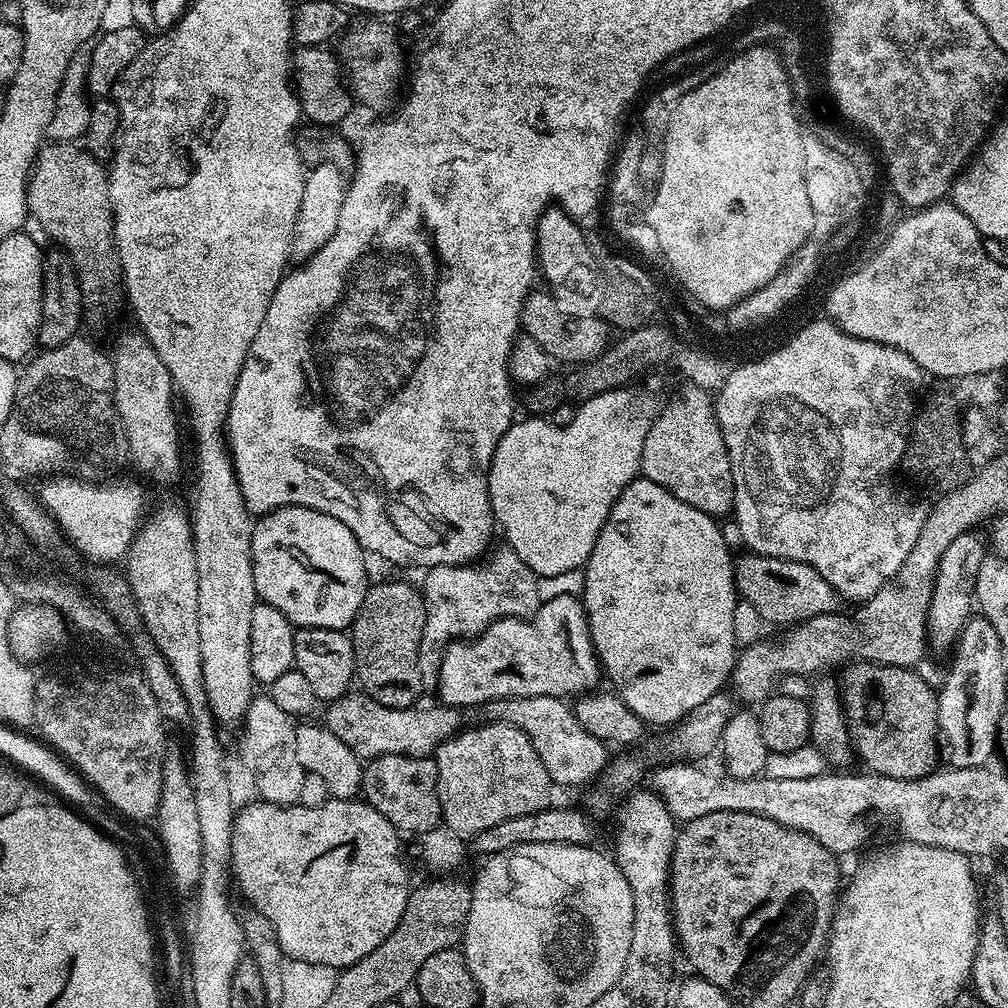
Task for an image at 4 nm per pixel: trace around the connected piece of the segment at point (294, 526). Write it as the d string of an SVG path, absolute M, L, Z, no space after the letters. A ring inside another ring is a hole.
M302 506L275 508L267 516L259 517L252 530L252 573L254 574L256 595L263 603L274 606L274 610L278 610L296 628L338 628L344 630L351 625L352 619L358 614L370 587L368 568L364 565L364 559L366 559L366 553L354 538L352 531L346 526L342 526L342 522L338 522L338 518L334 518L330 514L322 514L313 508L303 508Z

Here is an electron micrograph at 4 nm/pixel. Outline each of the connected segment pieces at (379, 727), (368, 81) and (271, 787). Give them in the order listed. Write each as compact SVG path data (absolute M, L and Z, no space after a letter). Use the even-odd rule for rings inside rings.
M352 690L346 696L339 696L327 705L328 720L326 726L354 754L361 758L379 758L386 754L402 754L403 756L432 756L440 745L445 744L449 738L461 731L465 723L465 713L459 708L449 708L447 706L435 706L436 708L420 708L413 706L410 708L391 708L373 700L372 697L364 695L363 691ZM452 719L448 725L443 724L443 720ZM419 732L428 732L429 740L424 740L421 744L414 741L404 741L407 736L416 736Z
M380 18L361 20L364 20L361 24L356 24L353 28L351 25L339 37L338 45L340 44L340 48L338 47L338 52L346 61L346 68L350 73L350 87L355 99L359 103L361 100L366 107L380 112L383 108L389 107L388 109L391 109L397 103L396 95L402 92L402 81L406 76L406 68L404 72L404 48L400 45L399 38L396 37L397 29L395 27L392 29L388 25L391 23Z
M253 695L246 710L240 732L240 760L248 767L256 783L259 799L271 804L298 804L305 778L302 762L298 762L298 749L294 743L296 724L272 700L271 695Z

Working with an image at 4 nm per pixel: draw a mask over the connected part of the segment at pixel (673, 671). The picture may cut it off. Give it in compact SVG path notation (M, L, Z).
M643 478L632 480L622 490L620 498L614 502L606 522L600 527L594 550L588 555L588 563L583 571L585 584L582 591L584 609L588 615L590 638L600 660L600 666L605 677L612 679L611 687L623 698L628 707L645 725L669 724L675 726L684 719L694 706L702 706L706 698L721 691L732 679L732 667L736 664L738 647L736 648L736 604L738 593L736 590L736 569L733 553L728 553L728 544L720 533L715 519L706 515L702 510L674 498L662 486Z

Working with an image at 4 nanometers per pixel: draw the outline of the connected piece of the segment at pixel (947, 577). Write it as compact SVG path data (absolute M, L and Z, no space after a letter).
M975 531L963 532L946 546L946 554L938 562L934 590L928 607L928 636L927 643L936 648L955 645L960 636L964 623L970 619L974 612L976 599L976 579L978 570L982 566L986 555L986 540L976 536Z

